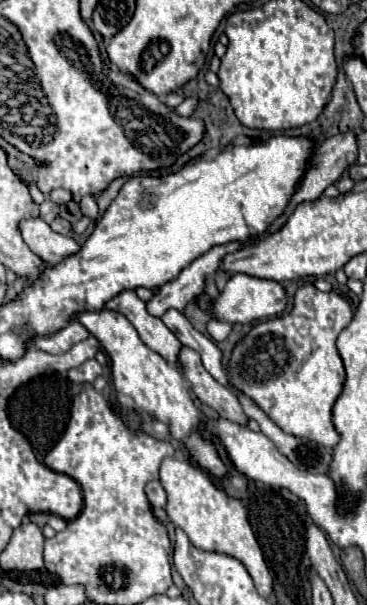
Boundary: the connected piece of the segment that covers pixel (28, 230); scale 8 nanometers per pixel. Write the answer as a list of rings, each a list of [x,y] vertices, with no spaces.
[[[29,218],[19,222],[21,236],[31,248],[33,254],[37,254],[45,264],[59,264],[65,256],[71,252],[77,252],[79,246],[71,236],[57,234],[49,228],[49,224],[41,218]]]

